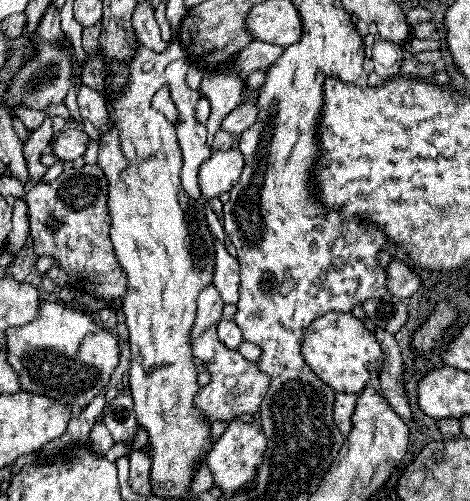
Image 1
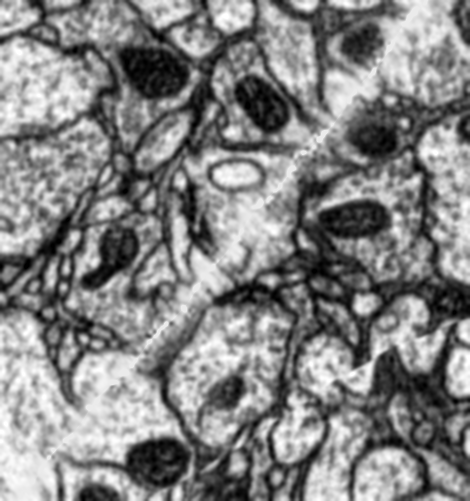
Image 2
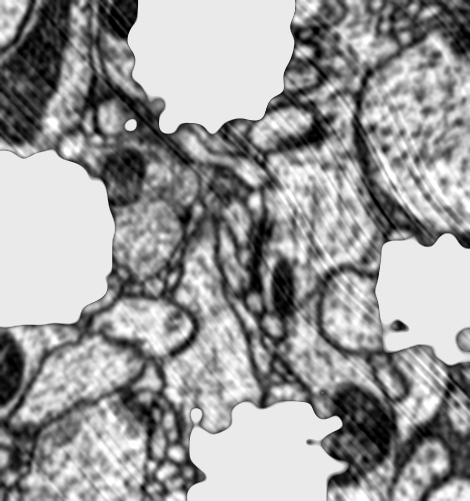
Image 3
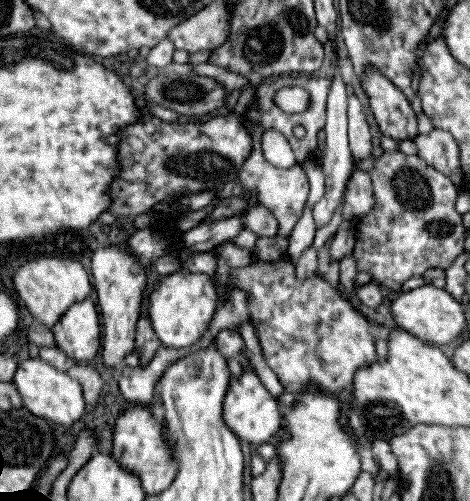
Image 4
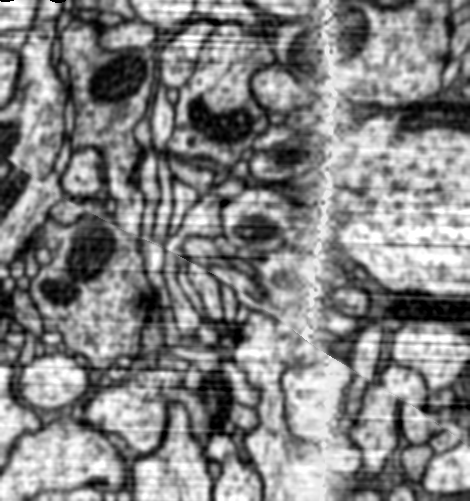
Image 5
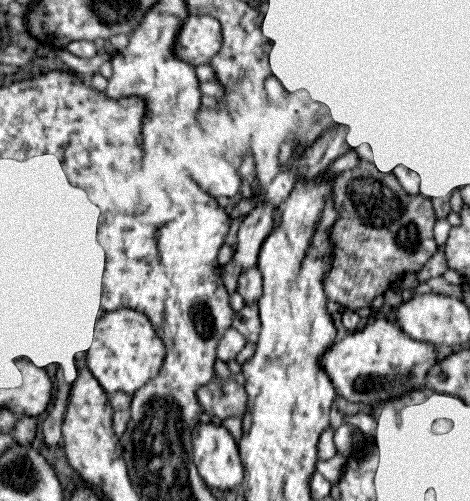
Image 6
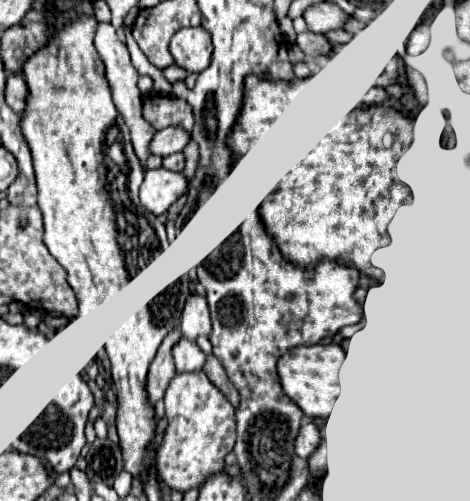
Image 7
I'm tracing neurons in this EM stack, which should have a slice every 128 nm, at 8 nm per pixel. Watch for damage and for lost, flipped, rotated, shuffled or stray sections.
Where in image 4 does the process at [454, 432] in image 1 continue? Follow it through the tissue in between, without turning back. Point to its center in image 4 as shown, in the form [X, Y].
[90, 382]

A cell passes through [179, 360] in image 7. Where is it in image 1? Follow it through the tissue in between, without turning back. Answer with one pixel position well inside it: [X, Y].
[230, 334]

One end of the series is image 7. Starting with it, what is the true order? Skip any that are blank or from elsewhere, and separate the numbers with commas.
7, 1, 6, 3, 5, 4, 2

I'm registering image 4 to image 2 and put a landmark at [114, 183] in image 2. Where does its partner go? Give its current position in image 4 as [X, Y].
[410, 128]

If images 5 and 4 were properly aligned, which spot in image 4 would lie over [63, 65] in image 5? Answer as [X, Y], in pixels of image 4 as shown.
[428, 14]

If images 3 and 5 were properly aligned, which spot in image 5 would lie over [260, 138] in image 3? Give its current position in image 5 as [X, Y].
[215, 227]

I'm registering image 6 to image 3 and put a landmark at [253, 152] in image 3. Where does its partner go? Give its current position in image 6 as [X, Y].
[221, 202]

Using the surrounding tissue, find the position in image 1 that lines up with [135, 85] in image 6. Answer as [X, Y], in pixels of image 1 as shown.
[344, 79]

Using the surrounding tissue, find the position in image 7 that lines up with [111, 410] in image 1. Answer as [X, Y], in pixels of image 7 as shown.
[100, 463]

